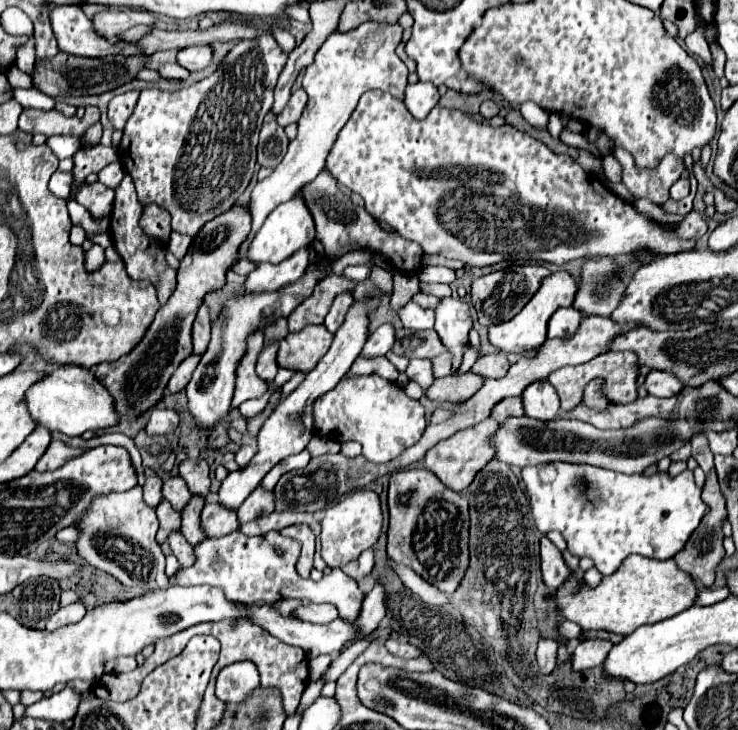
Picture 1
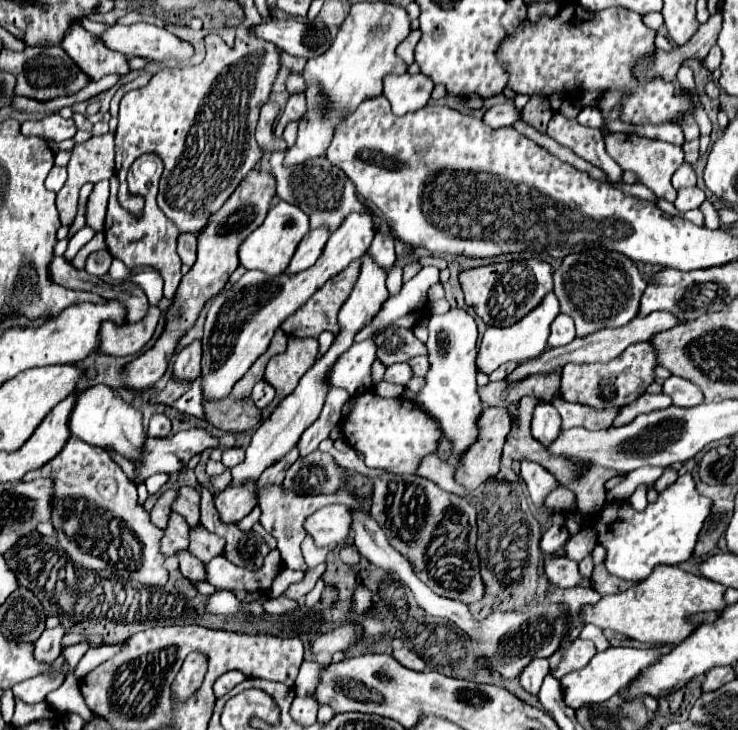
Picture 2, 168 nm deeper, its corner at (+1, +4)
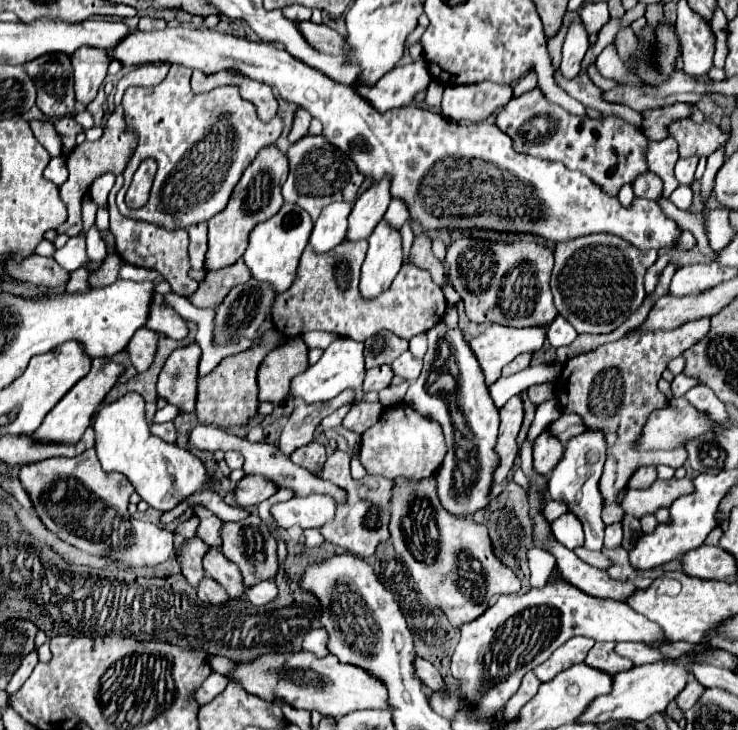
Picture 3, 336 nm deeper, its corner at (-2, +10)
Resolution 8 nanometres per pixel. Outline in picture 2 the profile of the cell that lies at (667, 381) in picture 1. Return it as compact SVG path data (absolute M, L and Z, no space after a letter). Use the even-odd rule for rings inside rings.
M671 375L665 385L663 385L663 393L671 395L673 405L679 407L695 407L699 403L703 403L703 393L697 385L687 383L687 379L679 379L675 375Z

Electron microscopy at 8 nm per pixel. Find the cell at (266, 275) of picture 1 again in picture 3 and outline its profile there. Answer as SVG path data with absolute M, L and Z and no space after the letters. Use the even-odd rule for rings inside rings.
M330 203L322 209L322 215L314 223L310 245L316 253L330 253L336 245L344 241L346 229L348 229L348 215L352 211L350 203Z

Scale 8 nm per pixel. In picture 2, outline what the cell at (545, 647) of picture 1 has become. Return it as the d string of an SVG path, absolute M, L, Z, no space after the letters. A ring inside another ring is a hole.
M535 659L535 663L529 663L529 667L523 669L523 675L519 677L519 683L527 693L537 695L547 673L549 673L549 663L545 659Z

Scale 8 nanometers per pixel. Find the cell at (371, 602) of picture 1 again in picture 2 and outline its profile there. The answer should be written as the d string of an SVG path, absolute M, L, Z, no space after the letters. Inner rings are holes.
M339 625L337 629L331 629L323 635L319 635L311 645L311 653L313 655L327 653L331 657L333 653L345 649L359 631L361 631L361 625Z

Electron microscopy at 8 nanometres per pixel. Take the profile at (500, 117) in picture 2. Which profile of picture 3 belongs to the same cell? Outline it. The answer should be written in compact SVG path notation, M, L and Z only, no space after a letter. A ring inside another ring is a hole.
M532 89L502 107L496 115L496 125L514 139L518 151L540 159L562 161L568 169L580 169L610 195L616 195L624 183L632 183L648 169L644 155L648 137L638 127L608 115L602 121L570 115L560 105L550 103L540 89Z

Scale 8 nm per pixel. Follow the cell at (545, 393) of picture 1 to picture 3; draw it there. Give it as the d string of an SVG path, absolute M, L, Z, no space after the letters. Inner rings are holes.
M546 427L534 439L534 447L532 449L534 449L534 467L536 467L536 471L542 473L542 475L548 475L556 467L556 463L560 461L562 451L564 451L564 445Z

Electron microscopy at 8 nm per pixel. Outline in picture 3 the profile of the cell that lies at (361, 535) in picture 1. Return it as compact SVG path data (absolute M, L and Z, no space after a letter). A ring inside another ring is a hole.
M330 495L292 497L286 503L272 507L272 515L282 529L300 525L302 529L320 529L326 521L334 519L336 501Z

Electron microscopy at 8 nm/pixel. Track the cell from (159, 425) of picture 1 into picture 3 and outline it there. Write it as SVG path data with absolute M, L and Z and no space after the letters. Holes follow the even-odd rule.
M168 421L168 423L152 423L150 425L150 431L156 437L160 437L160 439L164 439L168 443L174 443L176 441L176 429L174 429L174 423L172 421Z

